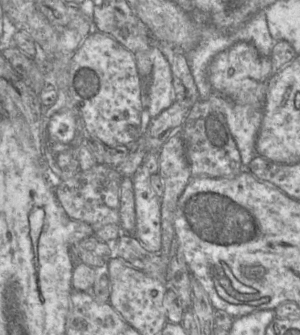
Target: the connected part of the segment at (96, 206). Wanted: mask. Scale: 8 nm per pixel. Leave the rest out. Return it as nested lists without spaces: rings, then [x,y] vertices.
[[[96,164],[89,170],[79,171],[67,180],[53,182],[53,186],[59,204],[71,219],[88,223],[93,228],[93,236],[112,244],[122,234],[120,219],[122,178],[116,168]]]

